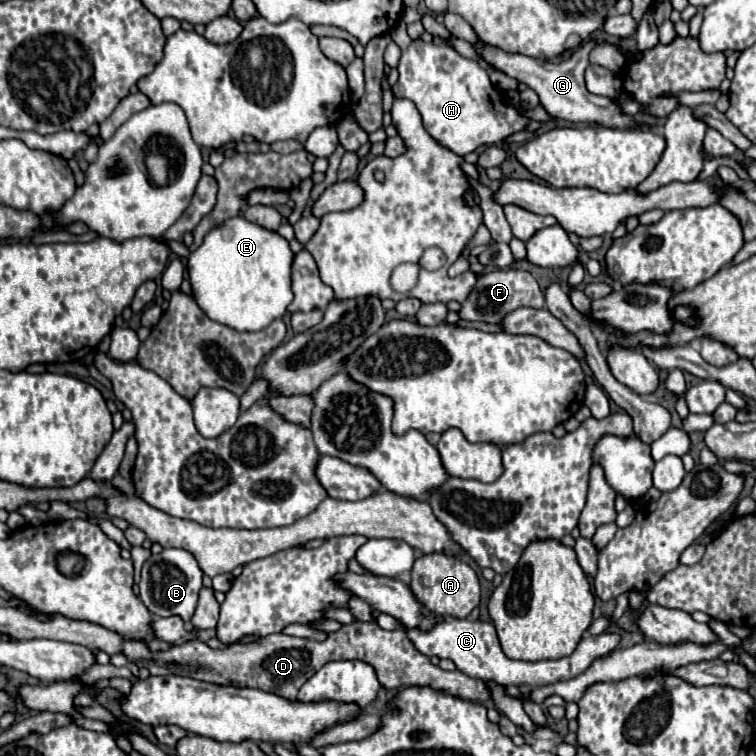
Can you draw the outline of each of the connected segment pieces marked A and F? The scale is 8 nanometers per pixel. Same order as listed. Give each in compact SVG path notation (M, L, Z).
M429 553L415 561L411 569L411 591L415 599L431 613L441 617L465 619L479 605L479 579L477 573L459 557L447 557L445 553Z
M497 269L497 271L481 273L477 277L477 283L475 283L473 291L461 303L459 317L467 319L467 321L495 323L495 321L499 321L499 317L503 317L503 313L511 313L517 307L533 307L533 309L543 309L545 307L545 297L543 297L537 281L531 277L529 271Z

